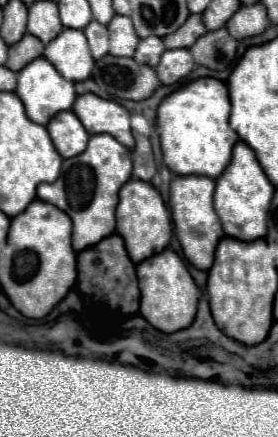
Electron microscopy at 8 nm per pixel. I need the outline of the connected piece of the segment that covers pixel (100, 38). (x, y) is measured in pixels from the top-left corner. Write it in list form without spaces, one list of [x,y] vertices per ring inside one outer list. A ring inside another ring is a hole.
[[[91,21],[85,29],[83,29],[87,41],[89,41],[89,49],[91,49],[91,55],[95,59],[103,57],[109,53],[109,33],[107,33],[107,27],[101,25],[99,21]]]

